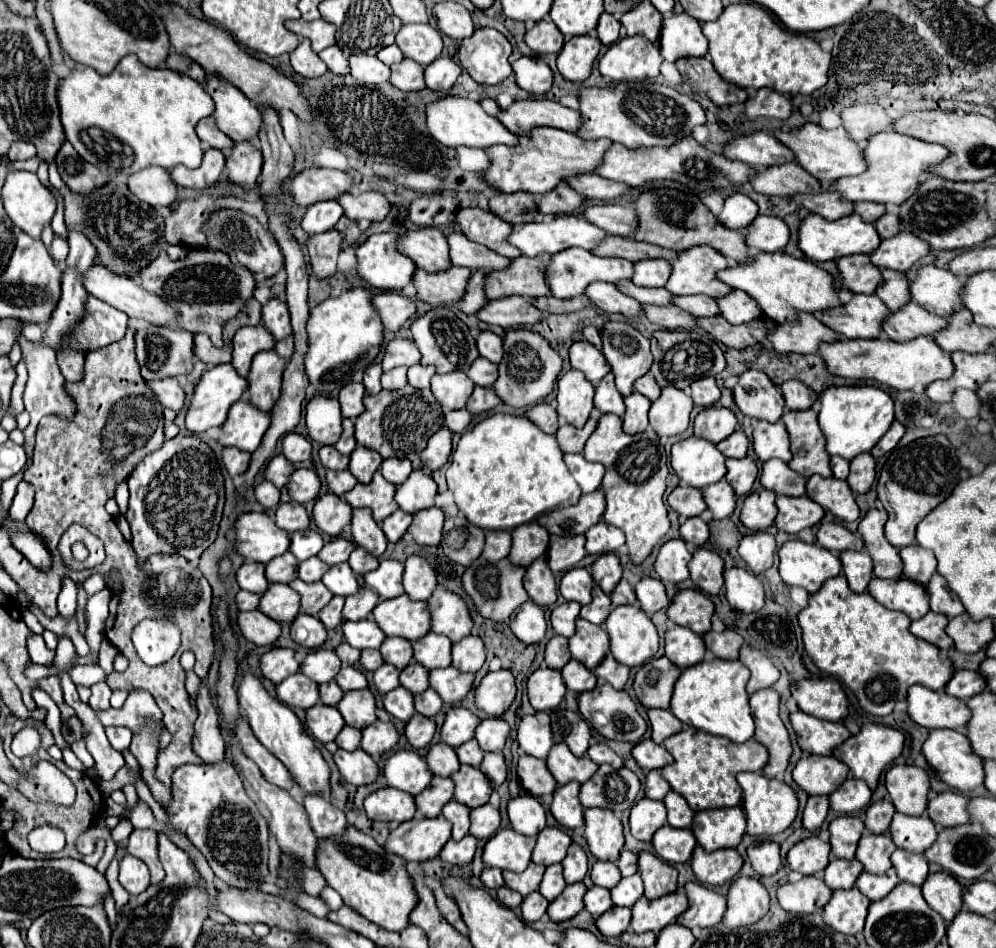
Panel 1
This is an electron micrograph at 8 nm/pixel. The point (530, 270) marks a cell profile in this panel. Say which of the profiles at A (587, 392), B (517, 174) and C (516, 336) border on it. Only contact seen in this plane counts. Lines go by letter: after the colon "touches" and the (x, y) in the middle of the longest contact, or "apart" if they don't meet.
A: apart
B: apart
C: apart

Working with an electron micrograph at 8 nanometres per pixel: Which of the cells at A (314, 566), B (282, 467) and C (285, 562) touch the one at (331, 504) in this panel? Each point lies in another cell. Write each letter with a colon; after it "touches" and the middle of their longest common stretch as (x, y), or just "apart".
A: apart
B: apart
C: apart

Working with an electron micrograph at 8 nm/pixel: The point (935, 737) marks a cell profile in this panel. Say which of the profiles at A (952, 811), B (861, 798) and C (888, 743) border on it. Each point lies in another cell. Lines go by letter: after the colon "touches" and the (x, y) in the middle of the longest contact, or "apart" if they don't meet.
A: touches (960, 791)
B: apart
C: apart

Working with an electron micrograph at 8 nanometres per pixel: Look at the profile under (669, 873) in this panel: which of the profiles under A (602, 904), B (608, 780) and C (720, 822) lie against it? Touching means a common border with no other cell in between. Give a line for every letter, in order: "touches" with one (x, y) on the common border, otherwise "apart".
A: apart
B: apart
C: apart

